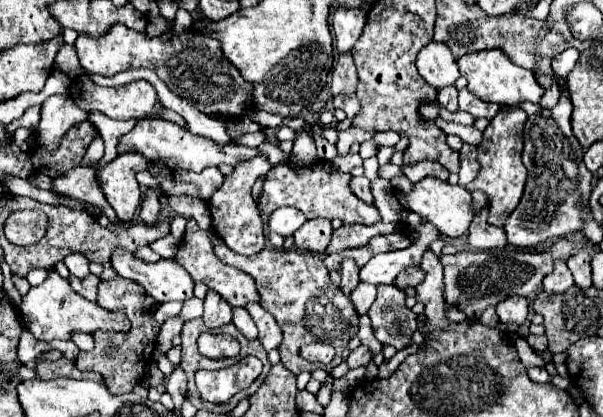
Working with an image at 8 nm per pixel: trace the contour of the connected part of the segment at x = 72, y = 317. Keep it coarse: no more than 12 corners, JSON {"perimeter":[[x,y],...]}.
{"perimeter":[[52,272],[20,304],[34,338],[70,340],[74,332],[128,332],[108,312]]}

